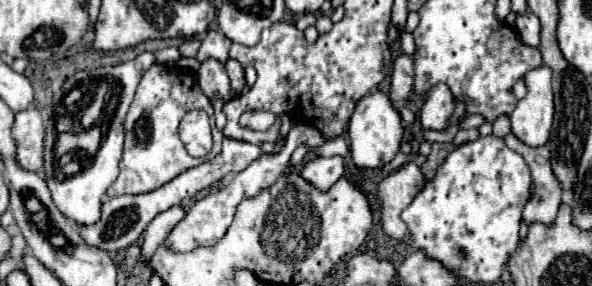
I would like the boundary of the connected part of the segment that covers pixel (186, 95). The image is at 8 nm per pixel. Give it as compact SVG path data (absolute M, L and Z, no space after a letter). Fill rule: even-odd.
M155 63L143 73L135 99L125 117L125 147L119 163L119 175L113 181L113 185L107 189L107 195L109 197L117 197L125 193L137 195L137 193L149 193L153 189L159 189L171 179L175 179L179 173L217 157L221 153L221 139L223 133L215 127L213 105L199 89L197 77L189 71ZM193 109L207 111L213 125L213 149L209 151L209 155L199 159L191 157L179 139L179 121L183 119L185 113Z

